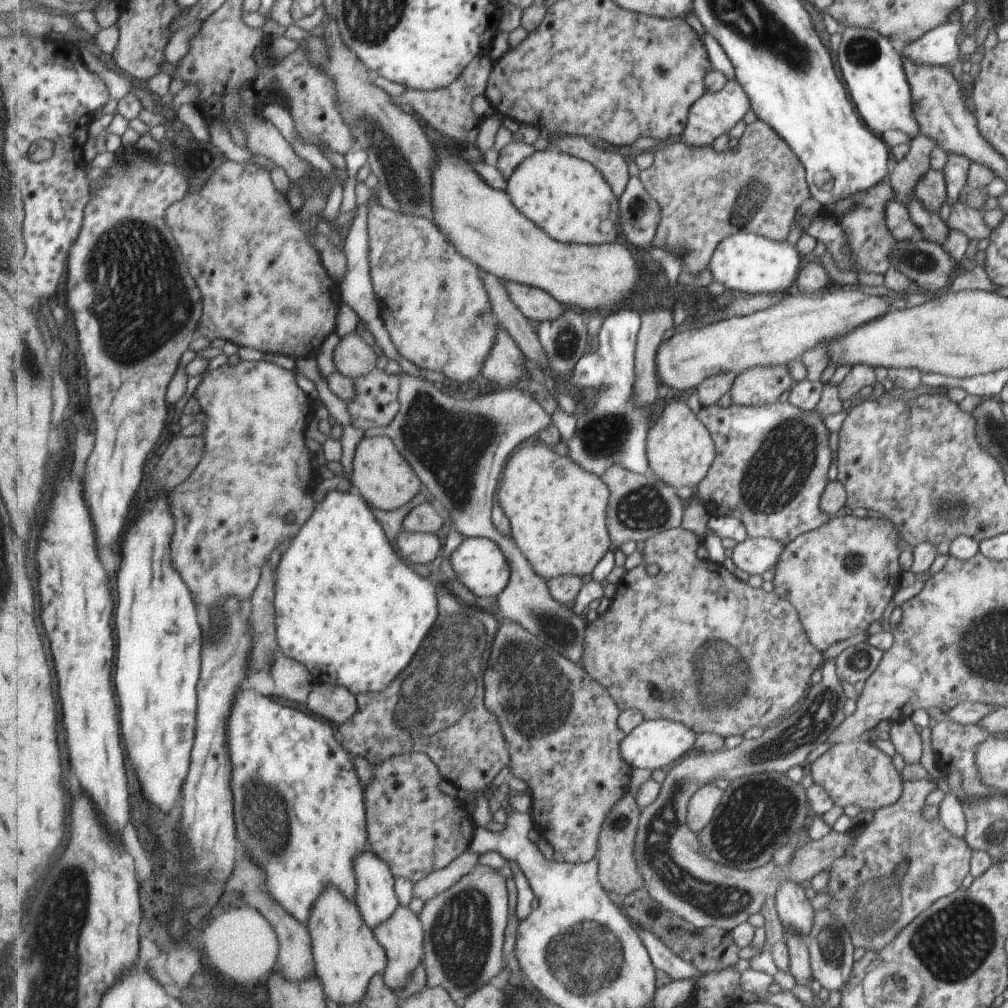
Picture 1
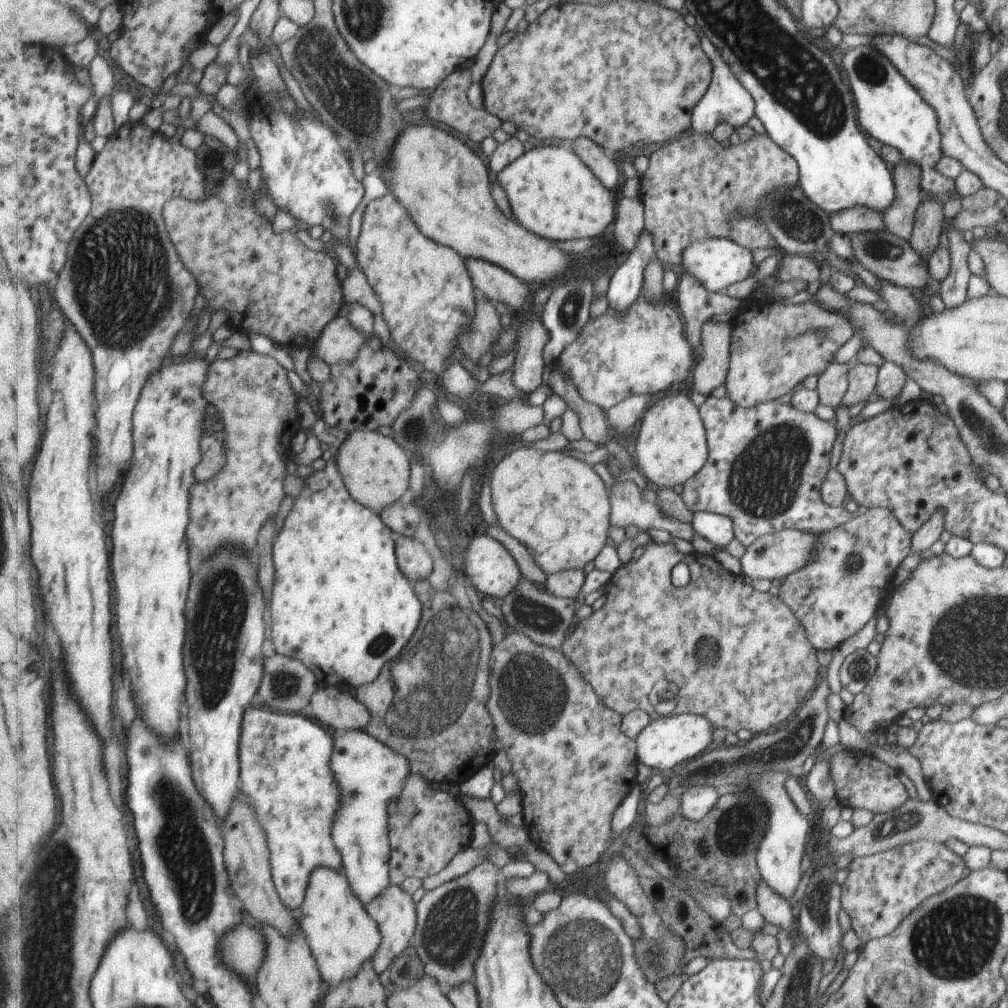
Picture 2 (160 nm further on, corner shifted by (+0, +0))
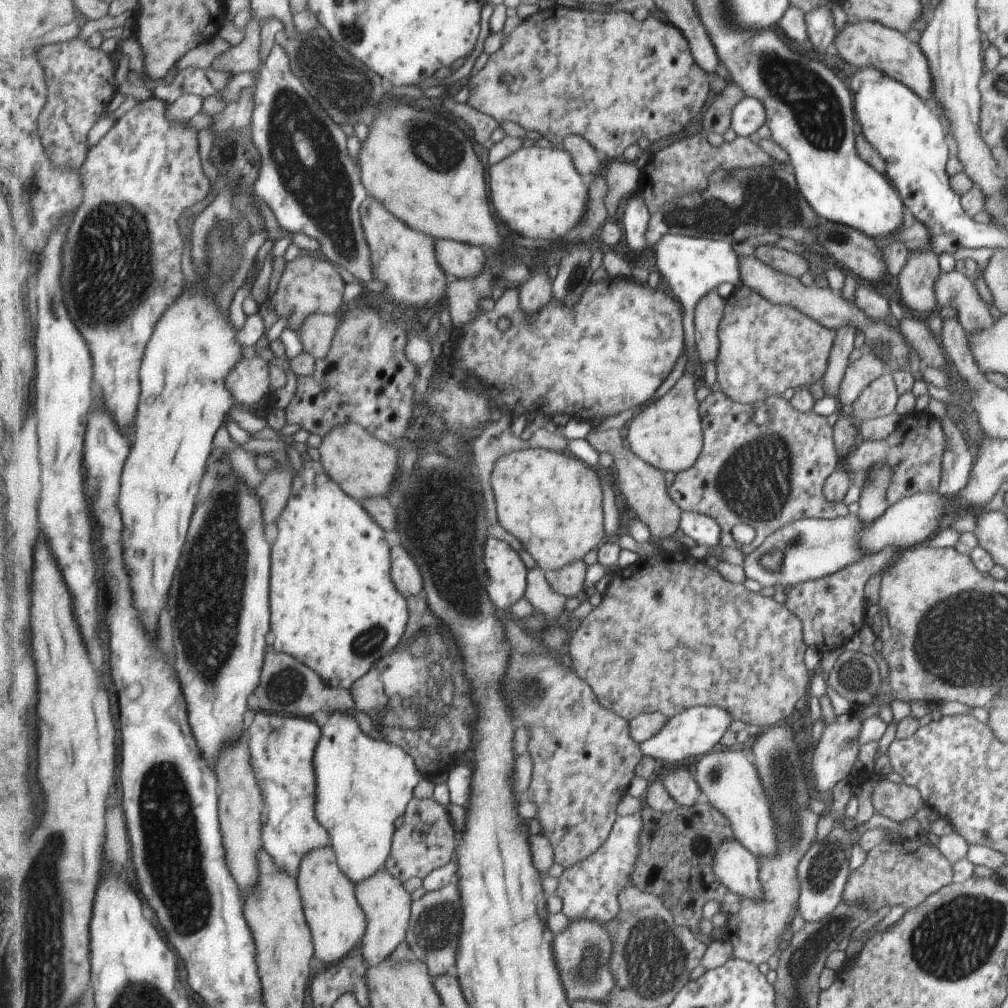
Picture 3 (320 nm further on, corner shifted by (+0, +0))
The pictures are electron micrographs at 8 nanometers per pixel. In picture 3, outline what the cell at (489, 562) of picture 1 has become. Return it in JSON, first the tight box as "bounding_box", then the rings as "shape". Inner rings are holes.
{"bounding_box":[485,537,528,610],"shape":[[[489,537],[485,547],[486,589],[499,610],[516,608],[528,590],[528,570],[507,542]]]}

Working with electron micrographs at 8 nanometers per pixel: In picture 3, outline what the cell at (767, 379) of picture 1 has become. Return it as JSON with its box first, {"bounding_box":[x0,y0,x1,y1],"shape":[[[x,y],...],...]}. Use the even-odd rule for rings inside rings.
{"bounding_box":[715,284,836,403],"shape":[[[741,284],[724,300],[716,328],[715,387],[740,403],[764,401],[789,388],[811,388],[825,374],[825,362],[836,332],[793,307],[777,305]]]}

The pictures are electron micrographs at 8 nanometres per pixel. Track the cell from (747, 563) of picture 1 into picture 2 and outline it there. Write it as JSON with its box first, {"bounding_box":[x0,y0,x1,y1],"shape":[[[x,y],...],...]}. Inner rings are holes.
{"bounding_box":[739,530,815,582],"shape":[[[781,530],[757,538],[752,545],[745,547],[745,552],[739,558],[741,575],[747,576],[751,581],[755,579],[778,580],[781,582],[789,574],[800,570],[812,561],[813,542],[815,534],[807,534],[799,530]]]}

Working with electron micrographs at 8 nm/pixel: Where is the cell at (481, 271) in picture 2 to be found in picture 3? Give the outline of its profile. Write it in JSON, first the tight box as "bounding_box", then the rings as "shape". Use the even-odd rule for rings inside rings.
{"bounding_box":[437,240,487,279],"shape":[[[437,240],[437,258],[441,258],[441,266],[449,270],[449,277],[458,279],[480,275],[486,267],[484,260],[487,256],[484,256],[483,250],[474,244],[458,240]]]}

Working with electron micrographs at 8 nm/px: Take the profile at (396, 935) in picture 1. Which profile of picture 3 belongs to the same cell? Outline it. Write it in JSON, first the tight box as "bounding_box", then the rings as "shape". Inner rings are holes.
{"bounding_box":[356,868,413,966],"shape":[[[387,868],[356,883],[356,893],[368,918],[367,936],[365,936],[359,952],[364,956],[368,966],[377,966],[390,954],[393,954],[397,950],[397,946],[408,937],[413,906],[411,893],[405,890],[403,881],[395,878]]]}

